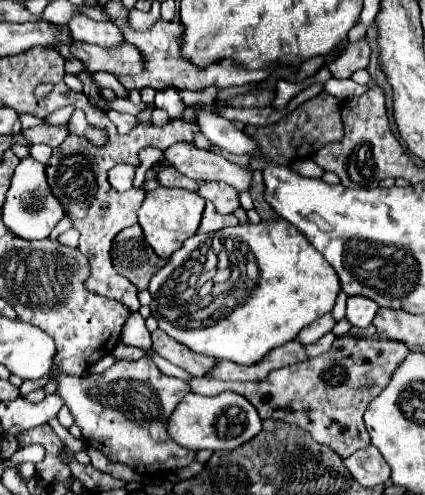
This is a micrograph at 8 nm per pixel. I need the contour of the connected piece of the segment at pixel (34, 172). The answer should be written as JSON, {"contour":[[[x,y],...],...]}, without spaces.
{"contour":[[[32,156],[20,160],[20,164],[14,172],[10,190],[6,194],[6,204],[2,208],[2,216],[4,216],[6,228],[14,236],[20,236],[24,240],[44,240],[52,232],[52,228],[64,218],[62,204],[52,196],[52,192],[46,184],[44,164],[38,164]]]}

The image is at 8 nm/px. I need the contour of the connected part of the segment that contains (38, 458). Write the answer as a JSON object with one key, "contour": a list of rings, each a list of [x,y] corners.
{"contour":[[[31,445],[18,450],[12,458],[10,464],[16,466],[25,462],[41,462],[45,457],[45,449],[41,445]]]}

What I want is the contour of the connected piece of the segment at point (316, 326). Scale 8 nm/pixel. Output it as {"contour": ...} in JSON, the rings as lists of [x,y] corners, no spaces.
{"contour":[[[328,312],[328,314],[324,314],[324,316],[320,316],[320,320],[314,320],[310,326],[306,326],[306,328],[296,336],[296,340],[302,342],[302,344],[312,344],[312,342],[320,340],[320,336],[332,332],[334,324],[336,324],[336,322],[334,322],[334,318],[332,318],[332,312]]]}

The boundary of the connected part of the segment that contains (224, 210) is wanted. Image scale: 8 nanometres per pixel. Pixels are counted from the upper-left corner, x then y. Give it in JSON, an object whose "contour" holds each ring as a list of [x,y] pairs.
{"contour":[[[204,182],[198,190],[204,200],[210,200],[220,214],[232,214],[240,208],[238,192],[224,182]]]}

